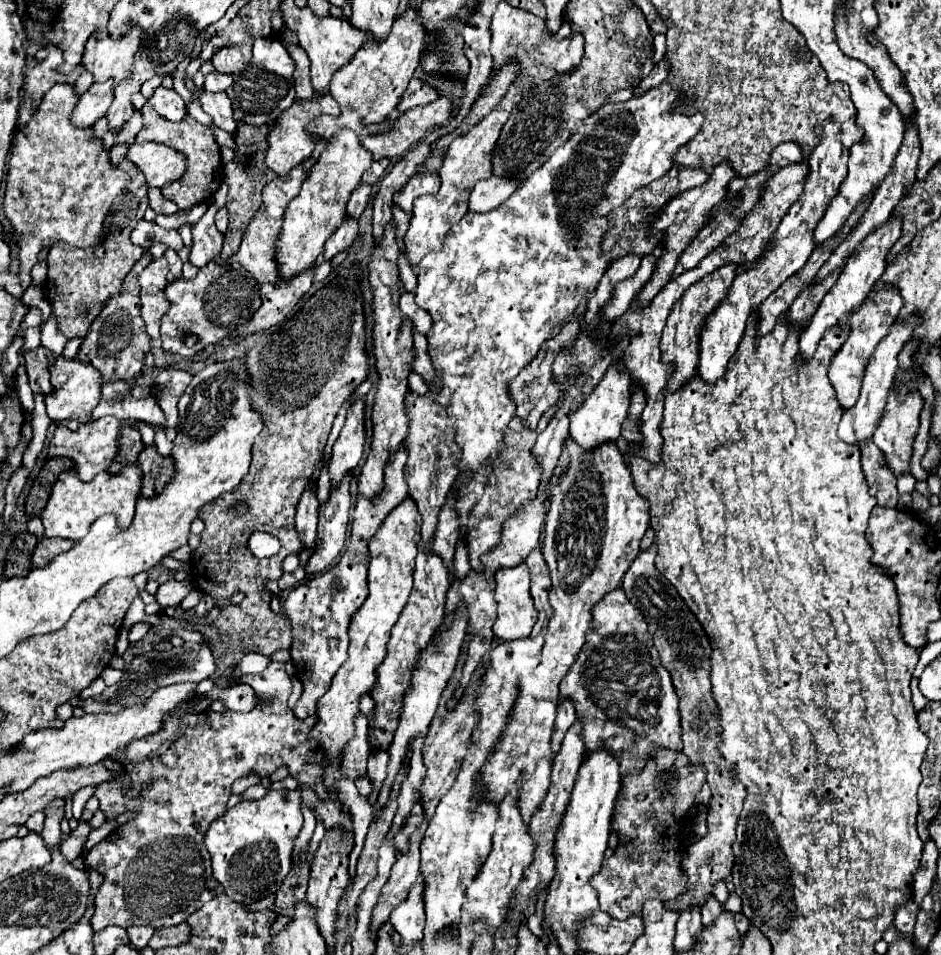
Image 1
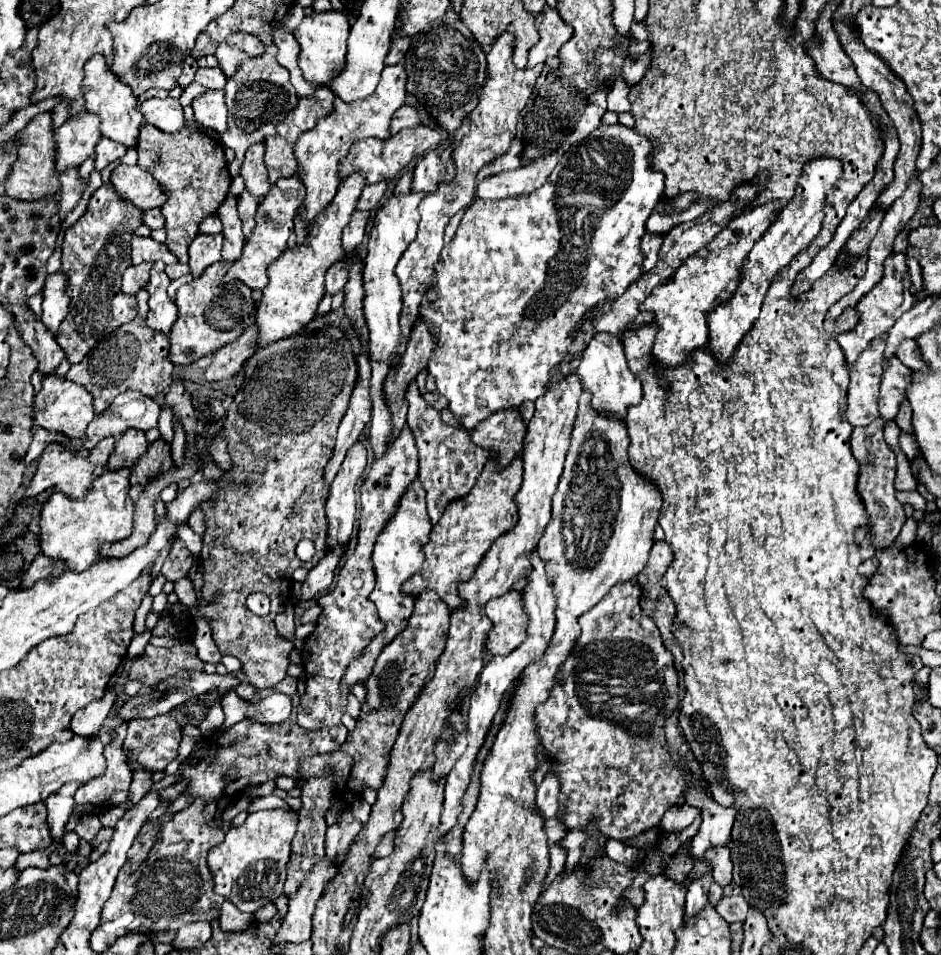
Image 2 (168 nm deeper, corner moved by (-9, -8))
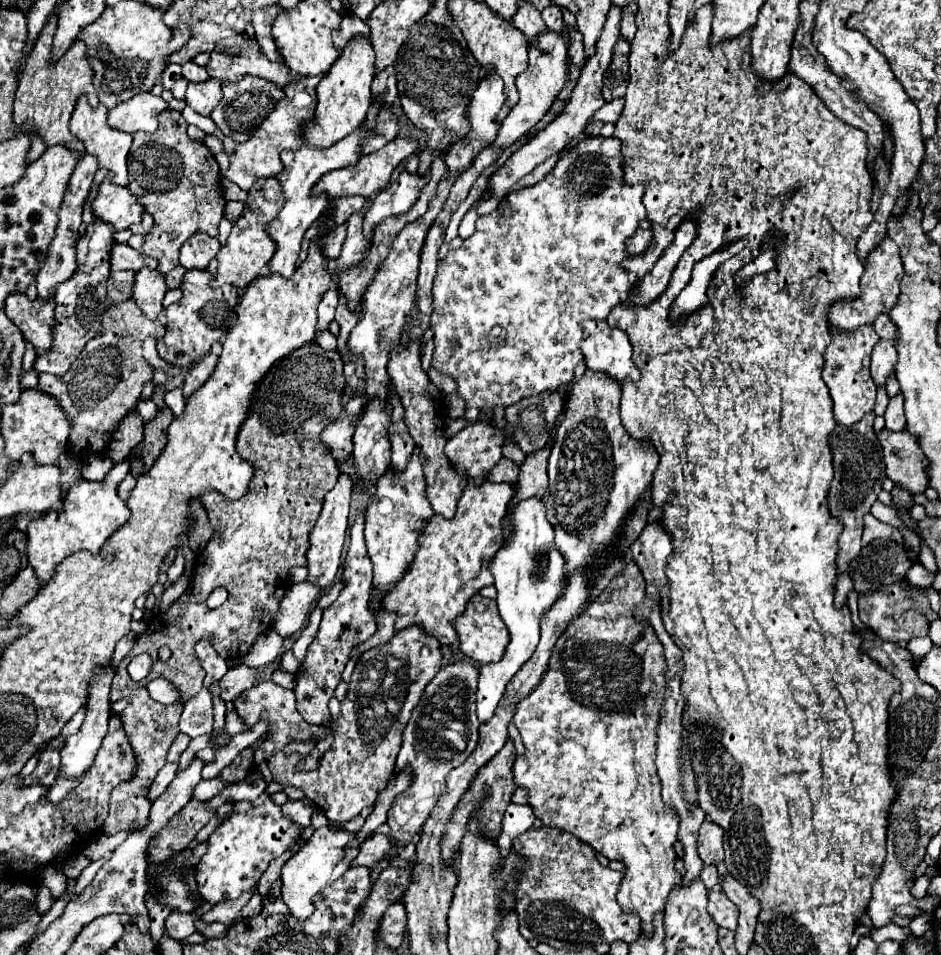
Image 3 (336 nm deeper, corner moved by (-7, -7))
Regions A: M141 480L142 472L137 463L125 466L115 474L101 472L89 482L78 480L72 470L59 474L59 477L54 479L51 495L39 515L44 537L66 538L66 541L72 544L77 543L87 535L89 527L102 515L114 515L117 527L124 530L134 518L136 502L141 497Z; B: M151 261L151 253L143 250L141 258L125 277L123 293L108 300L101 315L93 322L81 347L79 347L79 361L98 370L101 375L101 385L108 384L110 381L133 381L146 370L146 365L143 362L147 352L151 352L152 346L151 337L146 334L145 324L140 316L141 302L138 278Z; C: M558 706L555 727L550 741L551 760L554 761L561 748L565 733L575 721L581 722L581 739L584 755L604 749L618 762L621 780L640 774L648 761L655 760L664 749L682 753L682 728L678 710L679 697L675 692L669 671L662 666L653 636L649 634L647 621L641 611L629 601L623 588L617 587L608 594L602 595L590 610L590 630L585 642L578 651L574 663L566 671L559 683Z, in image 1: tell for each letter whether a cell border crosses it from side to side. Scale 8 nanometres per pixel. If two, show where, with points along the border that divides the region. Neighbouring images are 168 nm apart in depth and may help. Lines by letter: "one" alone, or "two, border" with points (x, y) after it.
A: one
B: one
C: two, border (560, 702), (565, 698), (572, 702), (576, 720)

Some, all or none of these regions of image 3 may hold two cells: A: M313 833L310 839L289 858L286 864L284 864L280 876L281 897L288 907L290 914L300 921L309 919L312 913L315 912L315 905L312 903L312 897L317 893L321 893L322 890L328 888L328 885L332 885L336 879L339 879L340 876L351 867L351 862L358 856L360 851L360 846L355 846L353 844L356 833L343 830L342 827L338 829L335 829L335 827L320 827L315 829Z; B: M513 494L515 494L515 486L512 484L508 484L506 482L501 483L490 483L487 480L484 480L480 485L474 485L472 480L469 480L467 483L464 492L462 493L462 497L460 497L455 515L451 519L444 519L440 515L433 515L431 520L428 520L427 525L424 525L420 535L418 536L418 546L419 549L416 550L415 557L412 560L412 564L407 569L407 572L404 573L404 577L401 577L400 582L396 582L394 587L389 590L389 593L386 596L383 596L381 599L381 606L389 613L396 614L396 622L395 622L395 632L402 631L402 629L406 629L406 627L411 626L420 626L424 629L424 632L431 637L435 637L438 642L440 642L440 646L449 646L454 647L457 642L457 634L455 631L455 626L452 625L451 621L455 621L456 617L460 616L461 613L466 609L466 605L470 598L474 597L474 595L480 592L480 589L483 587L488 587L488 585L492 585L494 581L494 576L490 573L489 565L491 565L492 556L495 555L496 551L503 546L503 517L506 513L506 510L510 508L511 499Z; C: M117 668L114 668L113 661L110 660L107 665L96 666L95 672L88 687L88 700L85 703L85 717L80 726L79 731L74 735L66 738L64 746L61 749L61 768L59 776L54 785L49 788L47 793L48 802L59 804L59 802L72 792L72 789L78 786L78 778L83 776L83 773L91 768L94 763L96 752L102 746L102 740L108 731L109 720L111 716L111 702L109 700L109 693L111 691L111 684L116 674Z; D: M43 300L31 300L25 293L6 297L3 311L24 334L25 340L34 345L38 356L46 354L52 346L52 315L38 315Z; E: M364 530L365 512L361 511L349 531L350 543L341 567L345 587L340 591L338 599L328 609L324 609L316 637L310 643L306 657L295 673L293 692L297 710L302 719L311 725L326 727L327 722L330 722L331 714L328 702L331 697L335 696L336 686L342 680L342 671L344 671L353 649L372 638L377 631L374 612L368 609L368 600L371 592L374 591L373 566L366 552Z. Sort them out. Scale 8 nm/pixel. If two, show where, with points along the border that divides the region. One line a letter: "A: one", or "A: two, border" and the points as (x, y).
A: one
B: one
C: one
D: one
E: one

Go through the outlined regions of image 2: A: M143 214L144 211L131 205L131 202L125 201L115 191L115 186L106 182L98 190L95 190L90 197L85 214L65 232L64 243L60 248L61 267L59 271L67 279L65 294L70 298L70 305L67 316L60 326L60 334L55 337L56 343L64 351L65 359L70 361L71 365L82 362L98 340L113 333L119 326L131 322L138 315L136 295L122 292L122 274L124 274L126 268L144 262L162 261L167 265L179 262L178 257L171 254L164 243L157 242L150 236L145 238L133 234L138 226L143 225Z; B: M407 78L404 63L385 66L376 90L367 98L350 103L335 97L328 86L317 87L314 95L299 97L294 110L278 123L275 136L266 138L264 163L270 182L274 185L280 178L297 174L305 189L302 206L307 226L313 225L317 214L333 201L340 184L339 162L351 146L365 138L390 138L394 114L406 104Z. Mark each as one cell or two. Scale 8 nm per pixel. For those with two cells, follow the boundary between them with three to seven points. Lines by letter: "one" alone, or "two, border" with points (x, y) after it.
A: two, border (134, 235), (130, 241), (130, 260), (132, 264)
B: two, border (335, 97), (330, 112), (321, 117), (295, 141), (293, 154), (297, 160), (297, 173)

